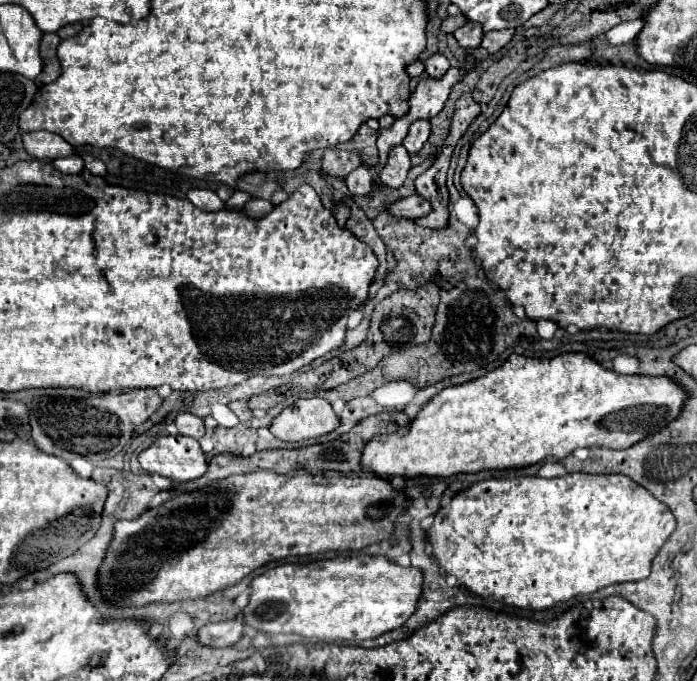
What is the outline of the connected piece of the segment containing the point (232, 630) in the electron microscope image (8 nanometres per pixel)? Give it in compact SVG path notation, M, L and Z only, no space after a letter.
M221 621L221 623L209 623L209 625L203 625L199 631L197 631L197 641L201 645L207 645L207 647L229 647L233 645L235 641L239 641L239 637L243 635L243 623L241 621Z

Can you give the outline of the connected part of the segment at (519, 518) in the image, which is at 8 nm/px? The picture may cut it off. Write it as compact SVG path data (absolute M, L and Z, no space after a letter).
M571 473L557 479L539 479L539 477L517 477L517 479L505 479L505 481L479 481L471 487L455 493L449 501L441 503L439 511L433 517L433 525L425 529L427 541L431 545L431 555L437 559L439 567L445 575L457 577L457 581L469 589L473 595L485 599L485 601L499 601L505 605L513 605L519 609L549 609L559 601L567 601L579 595L591 595L601 587L625 583L625 581L641 581L651 571L651 561L657 555L659 547L665 543L665 539L675 529L675 517L669 511L667 505L657 501L647 489L637 485L633 479L625 475L587 475L587 473Z

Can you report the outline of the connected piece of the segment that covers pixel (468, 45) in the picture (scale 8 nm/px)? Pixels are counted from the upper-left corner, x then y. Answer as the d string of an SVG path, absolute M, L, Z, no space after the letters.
M465 23L463 27L459 27L455 33L455 39L461 47L465 49L475 49L481 45L481 39L483 39L483 29L477 25L477 23Z

